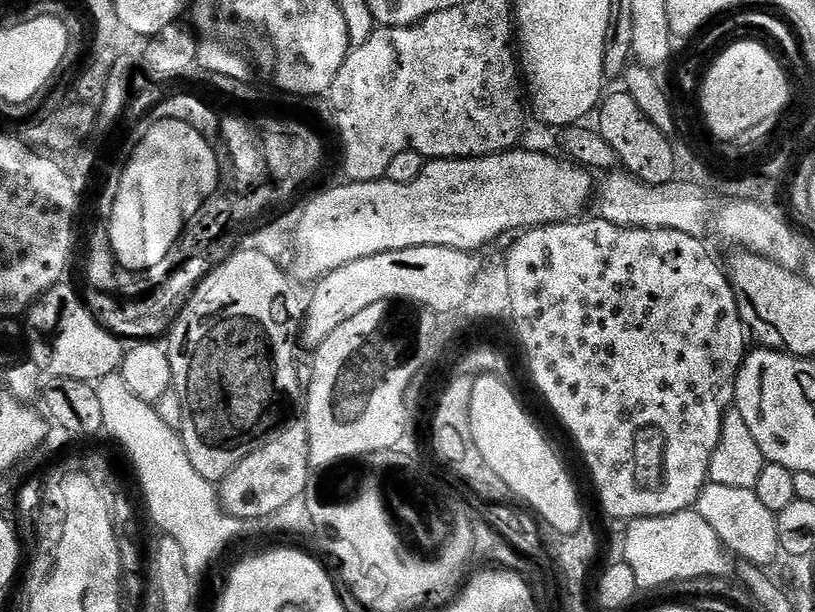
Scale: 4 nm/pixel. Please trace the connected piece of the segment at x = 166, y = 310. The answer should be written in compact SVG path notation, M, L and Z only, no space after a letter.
M201 254L187 260L178 271L170 274L170 278L166 278L166 282L162 282L162 286L144 296L121 298L110 292L88 290L83 293L82 299L90 314L94 314L96 321L110 334L125 342L156 342L172 331L194 290L211 274L213 267L214 260L208 254Z

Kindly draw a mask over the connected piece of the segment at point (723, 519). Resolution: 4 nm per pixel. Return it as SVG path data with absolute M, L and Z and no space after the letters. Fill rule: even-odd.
M709 482L705 484L694 508L703 520L710 522L710 530L718 534L720 543L737 561L769 566L768 564L775 562L776 556L781 555L776 514L761 503L754 488L722 486Z

